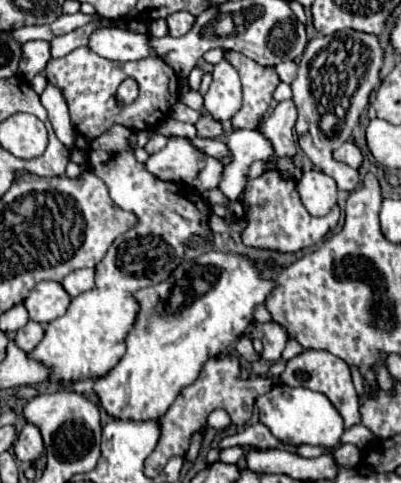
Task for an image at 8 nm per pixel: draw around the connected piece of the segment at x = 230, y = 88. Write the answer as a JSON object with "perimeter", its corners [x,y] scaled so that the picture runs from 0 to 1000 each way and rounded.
{"perimeter":[[[556,122],[531,139],[531,172],[511,197],[506,230],[541,251],[576,246],[601,226],[601,168],[591,147]]]}

